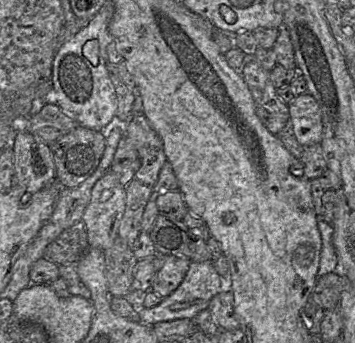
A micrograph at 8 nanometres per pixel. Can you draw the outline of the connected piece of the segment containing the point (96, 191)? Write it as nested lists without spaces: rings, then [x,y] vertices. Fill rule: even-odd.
[[[112,171],[96,182],[82,221],[88,234],[90,247],[103,251],[112,247],[126,206],[126,188]]]

